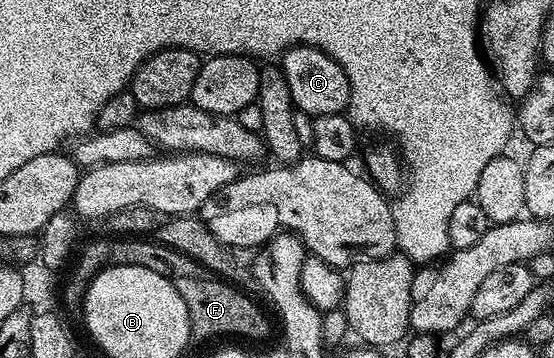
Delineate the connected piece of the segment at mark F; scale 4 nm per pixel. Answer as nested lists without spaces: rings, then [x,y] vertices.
[[[179,277],[175,280],[179,289],[179,297],[183,297],[183,305],[187,305],[187,313],[193,330],[192,338],[217,339],[220,335],[238,335],[241,339],[261,339],[269,331],[269,319],[261,312],[261,307],[249,295],[244,295],[240,286],[217,277]]]

